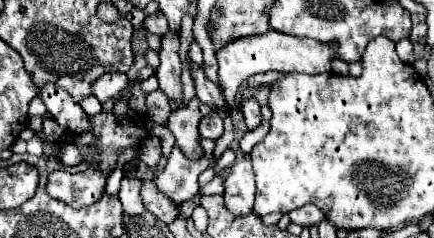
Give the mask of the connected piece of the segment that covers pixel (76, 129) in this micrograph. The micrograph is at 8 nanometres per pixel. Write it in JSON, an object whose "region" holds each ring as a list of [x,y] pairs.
{"region":[[[44,84],[38,92],[38,96],[42,98],[42,102],[46,104],[47,111],[52,114],[52,118],[58,124],[73,133],[84,133],[90,130],[90,122],[86,112],[80,108],[80,104],[76,104],[70,94],[62,88],[58,88],[56,84]]]}

